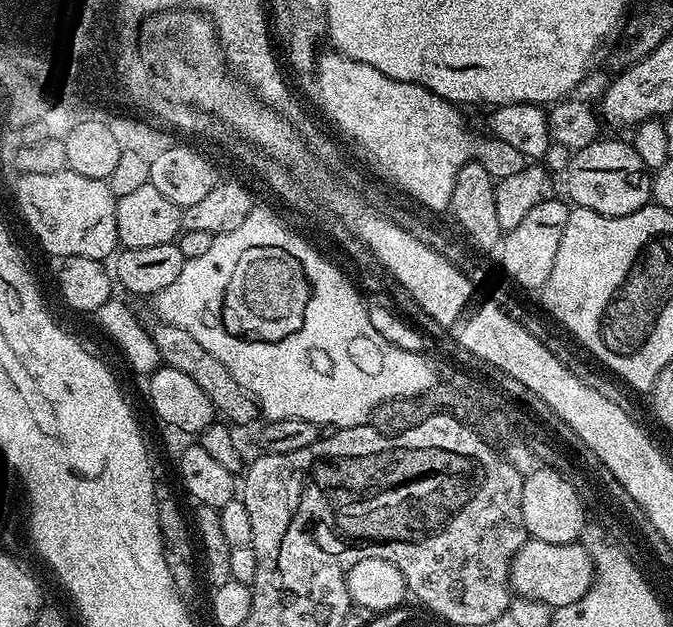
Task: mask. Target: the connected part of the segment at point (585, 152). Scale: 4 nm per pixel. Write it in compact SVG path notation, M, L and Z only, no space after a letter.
M597 138L590 146L571 153L568 164L568 196L575 207L594 210L603 216L629 216L634 210L644 207L652 199L652 174L650 169L638 158L631 143L620 140Z

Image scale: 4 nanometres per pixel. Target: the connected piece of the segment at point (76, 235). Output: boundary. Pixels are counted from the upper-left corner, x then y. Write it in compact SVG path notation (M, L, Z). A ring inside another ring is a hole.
M67 170L58 174L32 174L20 182L24 217L32 222L35 232L39 232L45 253L52 258L81 256L107 261L120 243L116 197L107 180L85 178L82 174Z

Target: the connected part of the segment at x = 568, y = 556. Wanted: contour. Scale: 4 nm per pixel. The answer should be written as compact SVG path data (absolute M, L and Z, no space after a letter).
M527 539L524 541L524 545L520 547L518 550L518 554L512 559L512 568L508 571L508 583L515 595L517 597L524 597L526 599L534 599L538 602L546 603L553 610L557 608L561 608L562 606L570 606L574 602L578 602L583 598L586 593L590 590L590 586L592 585L592 580L596 577L596 567L592 564L592 553L586 547L583 548L583 543L577 542L574 544L555 544L554 542L542 542L541 540Z

